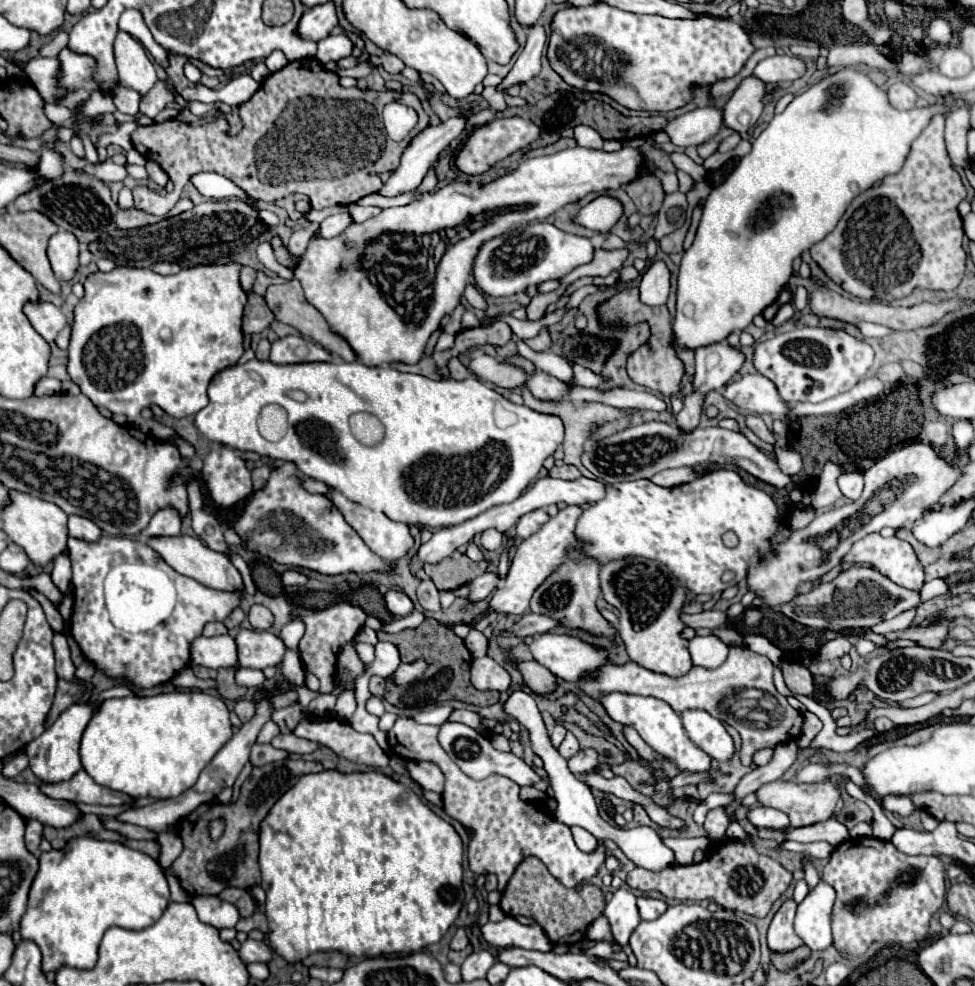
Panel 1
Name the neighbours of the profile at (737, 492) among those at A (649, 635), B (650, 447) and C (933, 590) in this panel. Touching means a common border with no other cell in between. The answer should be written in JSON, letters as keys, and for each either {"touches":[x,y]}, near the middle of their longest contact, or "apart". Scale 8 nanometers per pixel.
{"A":{"touches":[656,561]},"B":{"touches":[628,481]},"C":"apart"}

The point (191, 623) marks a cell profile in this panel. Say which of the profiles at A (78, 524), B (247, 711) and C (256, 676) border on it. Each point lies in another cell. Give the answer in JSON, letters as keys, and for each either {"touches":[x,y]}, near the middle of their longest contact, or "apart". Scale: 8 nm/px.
{"A":{"touches":[84,540]},"B":"apart","C":"apart"}

